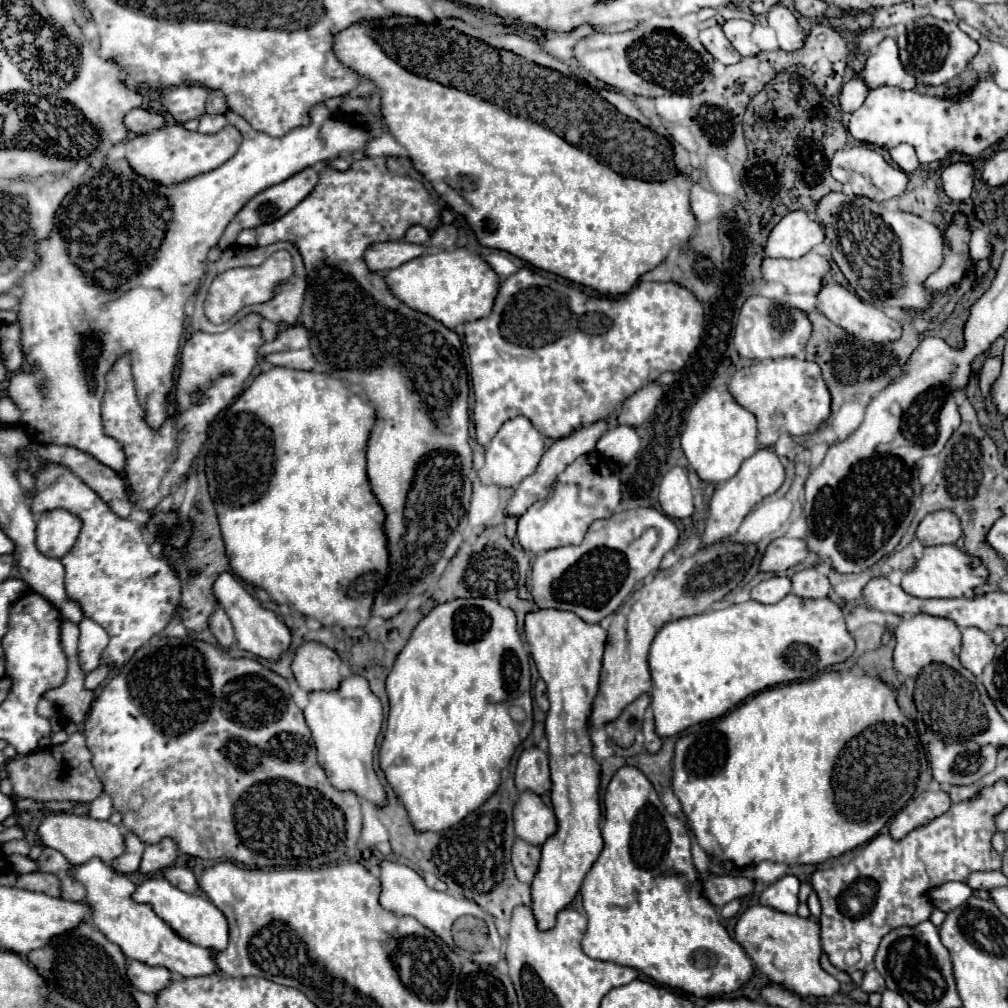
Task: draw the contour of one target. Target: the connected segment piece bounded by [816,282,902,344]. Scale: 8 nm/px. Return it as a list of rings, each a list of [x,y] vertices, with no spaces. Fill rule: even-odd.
[[[830,282],[828,286],[824,286],[824,290],[820,290],[816,308],[826,318],[830,318],[834,324],[842,326],[848,334],[852,334],[854,338],[860,338],[860,340],[868,340],[868,342],[874,342],[874,344],[888,344],[888,342],[900,340],[900,336],[902,336],[902,326],[896,320],[892,320],[890,316],[882,314],[872,304],[862,302],[858,296],[850,294],[846,288],[842,288],[836,282]]]

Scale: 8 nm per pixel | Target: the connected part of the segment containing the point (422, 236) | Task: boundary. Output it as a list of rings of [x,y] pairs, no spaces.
[[[410,226],[406,232],[406,242],[414,242],[414,244],[428,244],[430,242],[430,232],[424,226]]]

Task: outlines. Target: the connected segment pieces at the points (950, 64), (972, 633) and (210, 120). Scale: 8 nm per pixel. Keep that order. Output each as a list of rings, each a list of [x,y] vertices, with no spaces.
[[[924,16],[914,22],[912,28],[898,36],[900,62],[920,84],[944,84],[958,76],[968,62],[976,56],[978,44],[956,22],[946,22],[934,16]]]
[[[980,628],[962,630],[960,662],[974,676],[980,676],[982,670],[992,662],[994,650],[996,650],[996,644],[992,642],[992,636],[988,632],[982,632]]]
[[[204,114],[204,116],[200,118],[198,132],[200,132],[200,134],[216,134],[216,132],[220,132],[226,124],[228,124],[228,122],[226,122],[226,116],[222,116],[222,114],[216,114],[216,116]]]

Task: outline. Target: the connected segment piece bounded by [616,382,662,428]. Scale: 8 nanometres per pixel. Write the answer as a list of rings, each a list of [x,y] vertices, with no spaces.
[[[652,382],[644,390],[638,390],[636,394],[632,394],[632,398],[628,398],[618,412],[618,418],[616,418],[618,424],[630,426],[630,428],[642,426],[650,418],[654,408],[658,406],[660,390],[662,390],[662,386]]]

